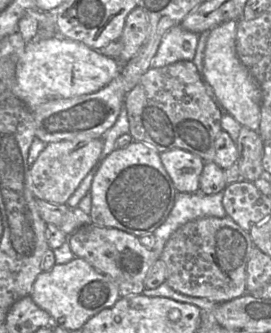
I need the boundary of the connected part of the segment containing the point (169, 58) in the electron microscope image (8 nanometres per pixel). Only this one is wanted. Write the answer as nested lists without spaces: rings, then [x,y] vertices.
[[[181,25],[170,28],[163,36],[151,68],[160,68],[177,61],[193,61],[199,34],[184,29]]]

